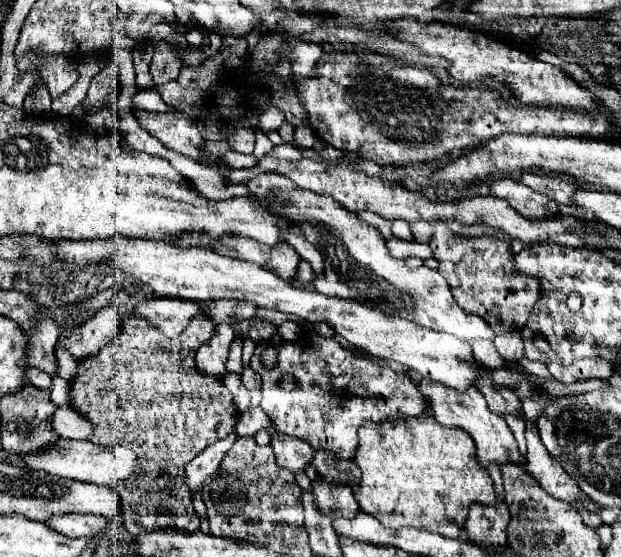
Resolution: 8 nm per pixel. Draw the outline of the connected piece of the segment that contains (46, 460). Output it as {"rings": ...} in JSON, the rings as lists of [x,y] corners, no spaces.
{"rings":[[[59,439],[59,445],[55,449],[47,449],[47,453],[37,453],[31,457],[23,457],[23,461],[31,469],[41,469],[57,477],[67,477],[67,479],[77,479],[85,483],[95,483],[95,485],[107,485],[111,489],[117,487],[119,481],[137,475],[139,465],[137,465],[137,455],[127,449],[127,447],[107,447],[107,445],[95,445],[91,441],[71,441],[71,439]]]}

